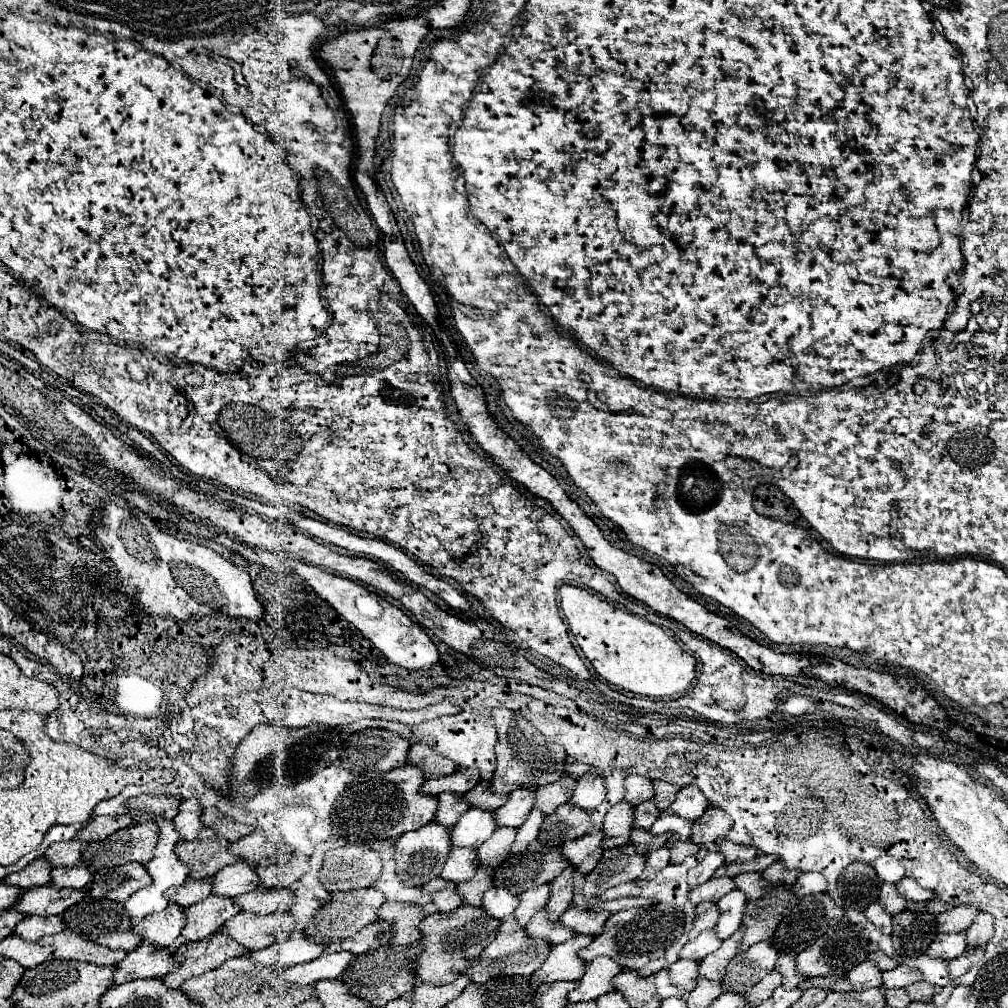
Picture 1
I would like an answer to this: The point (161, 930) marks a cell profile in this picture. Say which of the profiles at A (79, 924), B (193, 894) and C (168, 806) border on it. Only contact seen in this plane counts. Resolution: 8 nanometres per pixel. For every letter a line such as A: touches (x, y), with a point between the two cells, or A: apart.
A: touches (137, 934)
B: touches (176, 904)
C: apart

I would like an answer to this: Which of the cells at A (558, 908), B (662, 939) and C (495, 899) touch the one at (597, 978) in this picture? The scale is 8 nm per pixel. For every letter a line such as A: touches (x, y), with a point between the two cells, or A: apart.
A: apart
B: touches (607, 956)
C: apart

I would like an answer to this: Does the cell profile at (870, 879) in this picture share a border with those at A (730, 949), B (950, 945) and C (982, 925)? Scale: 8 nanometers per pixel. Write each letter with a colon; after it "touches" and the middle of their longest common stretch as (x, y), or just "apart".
A: apart
B: apart
C: apart

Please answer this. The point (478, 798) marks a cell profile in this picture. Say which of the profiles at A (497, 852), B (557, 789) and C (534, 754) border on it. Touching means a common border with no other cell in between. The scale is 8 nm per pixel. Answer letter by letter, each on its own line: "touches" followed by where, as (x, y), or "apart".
A: apart
B: apart
C: touches (496, 792)

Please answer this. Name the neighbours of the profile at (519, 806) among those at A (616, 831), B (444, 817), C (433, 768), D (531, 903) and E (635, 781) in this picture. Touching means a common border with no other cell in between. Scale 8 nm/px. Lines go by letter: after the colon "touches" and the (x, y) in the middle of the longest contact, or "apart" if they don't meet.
A: apart
B: apart
C: apart
D: apart
E: apart

